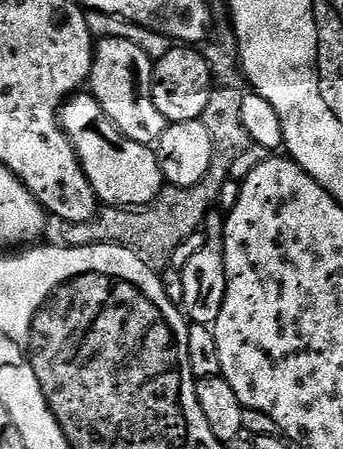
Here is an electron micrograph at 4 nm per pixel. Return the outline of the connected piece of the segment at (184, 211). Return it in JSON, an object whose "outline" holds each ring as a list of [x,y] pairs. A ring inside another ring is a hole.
{"outline":[[[231,27],[219,28],[215,29],[214,35],[202,48],[212,75],[210,106],[206,106],[202,117],[210,130],[210,139],[214,142],[214,158],[210,162],[206,178],[202,178],[202,182],[198,182],[193,188],[165,187],[160,197],[144,208],[105,207],[95,218],[84,224],[68,225],[64,220],[49,219],[46,224],[47,239],[52,239],[49,241],[59,241],[56,239],[61,236],[64,239],[61,241],[70,248],[117,244],[138,254],[138,258],[142,258],[142,262],[146,262],[146,266],[150,266],[155,272],[163,273],[171,265],[175,252],[185,247],[187,240],[199,228],[201,231],[210,213],[219,205],[222,188],[232,179],[230,166],[234,166],[234,158],[238,158],[238,154],[253,145],[250,134],[246,134],[246,126],[242,126],[242,102],[246,95],[246,81],[244,68],[240,64],[236,34]]]}

